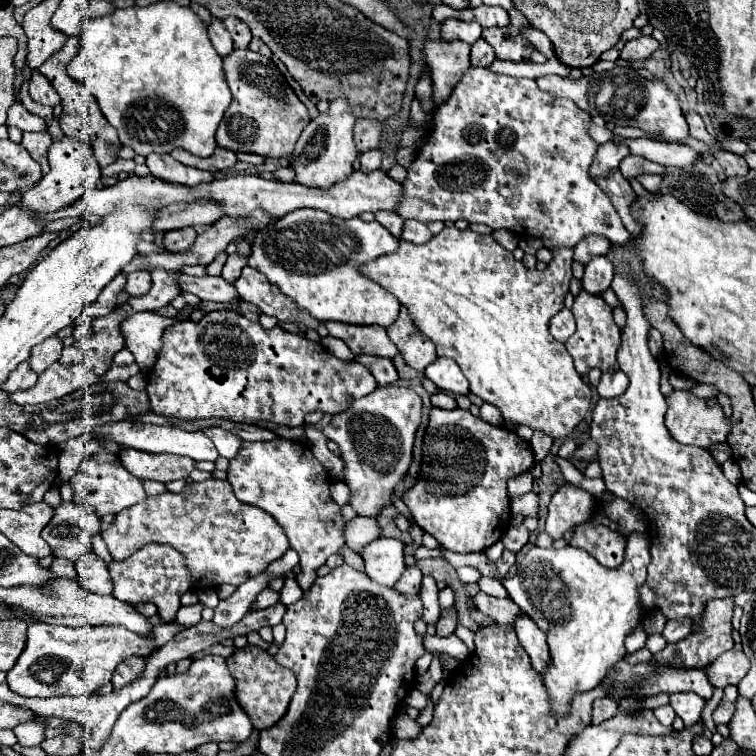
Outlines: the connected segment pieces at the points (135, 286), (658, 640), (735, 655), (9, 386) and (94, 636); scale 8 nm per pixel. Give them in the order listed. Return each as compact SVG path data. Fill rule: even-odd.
M134 271L134 273L128 273L126 277L126 285L124 285L124 291L132 297L138 297L138 295L144 295L148 293L150 289L150 273L148 271Z
M661 634L651 635L648 637L645 647L652 653L656 654L665 648L666 640Z
M730 649L722 653L712 665L708 665L706 675L714 687L724 689L726 685L738 685L748 671L750 671L748 657L742 651Z
M24 361L24 363L20 363L20 365L10 373L8 381L4 383L4 391L14 393L14 391L30 389L32 385L36 385L36 379L38 379L38 375L36 375L36 373L30 369L30 365Z
M28 625L26 649L8 671L8 687L24 697L60 697L92 695L112 679L116 667L128 657L148 657L156 651L154 635L138 635L124 625L104 627L64 627L64 625Z

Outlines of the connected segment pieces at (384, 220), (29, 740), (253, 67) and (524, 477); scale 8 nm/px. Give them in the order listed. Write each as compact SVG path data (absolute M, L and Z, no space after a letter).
M378 211L374 215L376 215L376 221L380 225L384 225L394 237L400 237L400 229L404 225L404 219L400 215L396 215L396 211Z
M36 721L20 723L13 731L23 747L36 747L44 741L44 725L36 725Z
M250 49L232 51L228 59L224 59L224 77L232 91L232 105L218 127L218 145L234 153L242 151L262 157L292 159L294 143L310 119L306 107L294 95L278 67L270 59Z
M526 471L508 481L508 495L514 499L514 497L520 497L520 495L532 491L532 487L534 487L534 479L532 479L530 471Z

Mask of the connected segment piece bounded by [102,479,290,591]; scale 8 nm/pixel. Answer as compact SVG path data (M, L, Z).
M208 479L200 483L186 483L184 491L180 493L170 493L164 491L154 497L146 497L142 503L136 503L124 511L120 511L112 525L102 531L102 539L112 555L114 561L124 561L138 549L142 549L148 543L164 543L174 547L184 555L184 565L192 575L192 589L208 589L208 587L218 587L222 583L230 583L234 587L242 585L250 577L260 575L266 571L266 567L282 557L288 551L288 537L282 533L282 527L274 521L272 515L262 511L260 507L250 507L246 503L240 503L228 481L220 479Z

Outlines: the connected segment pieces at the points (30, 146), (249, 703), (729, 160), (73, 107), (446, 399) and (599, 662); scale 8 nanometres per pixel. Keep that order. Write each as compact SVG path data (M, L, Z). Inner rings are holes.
M40 131L40 133L24 133L24 139L22 139L22 145L24 149L30 153L30 157L34 157L42 171L46 173L48 171L48 147L52 143L52 137L46 131Z
M262 647L236 649L230 657L226 657L226 663L228 663L230 675L236 681L236 691L234 691L236 701L250 717L250 723L260 731L276 725L282 719L282 715L286 713L292 693L296 691L294 673L290 669L278 665L274 661L274 657Z
M714 153L714 157L718 159L718 163L722 165L726 177L744 177L748 173L748 165L740 155L734 153Z
M70 37L66 41L64 49L60 49L60 53L56 53L56 57L52 57L52 61L46 61L40 67L40 73L44 77L48 77L48 81L52 83L52 87L56 89L56 93L62 99L62 117L60 117L60 129L62 129L62 133L70 135L70 137L78 137L78 139L90 141L90 145L94 149L94 155L98 159L98 165L100 167L108 167L110 163L114 163L118 159L118 151L120 151L122 145L118 141L116 129L112 129L112 125L108 125L108 121L100 113L100 107L96 105L94 97L88 93L88 89L84 89L82 85L76 85L72 81L72 77L68 77L68 73L66 73L66 65L78 53L78 45L80 45L80 39L78 37Z
M438 391L432 395L432 405L434 407L440 407L440 409L454 409L456 407L456 401L452 395L444 393L444 391Z
M640 533L630 535L624 561L616 569L598 565L598 561L592 559L592 555L570 545L562 549L532 547L518 563L516 575L512 579L502 581L502 585L508 589L508 597L548 635L552 665L542 673L542 679L550 693L550 705L556 715L564 715L568 711L570 699L576 693L584 693L598 687L598 683L606 677L608 669L626 655L624 639L642 619L638 587L642 587L646 581L646 567L650 563L648 545L650 541L646 535Z

